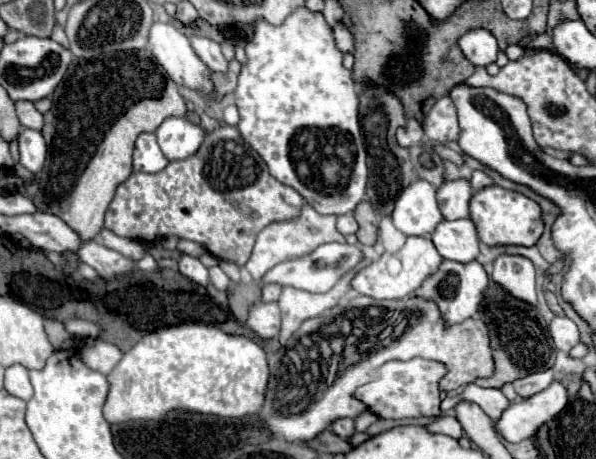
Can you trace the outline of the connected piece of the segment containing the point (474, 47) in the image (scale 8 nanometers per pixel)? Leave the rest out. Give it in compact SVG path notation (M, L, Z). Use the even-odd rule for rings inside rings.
M475 28L465 32L459 38L459 48L463 50L465 58L475 66L487 66L497 60L497 40L487 28Z

